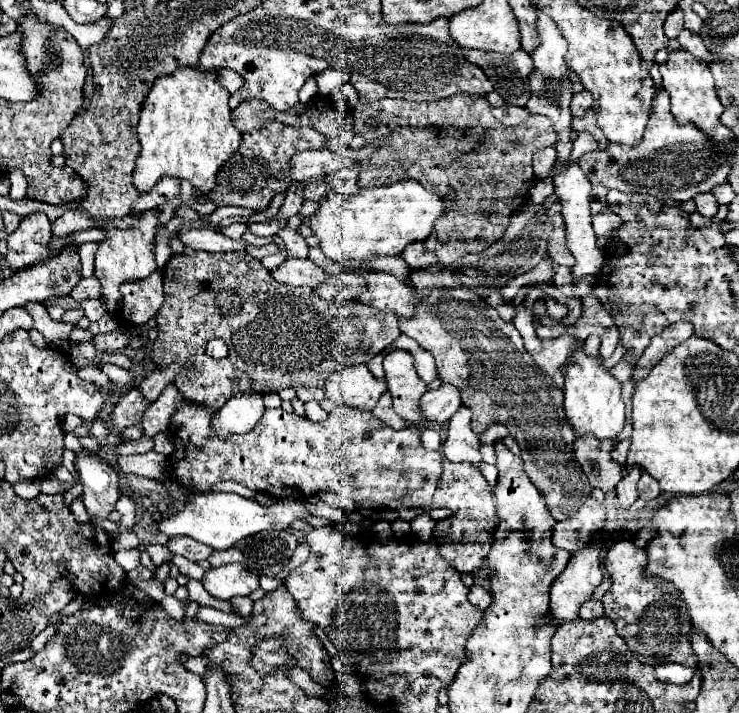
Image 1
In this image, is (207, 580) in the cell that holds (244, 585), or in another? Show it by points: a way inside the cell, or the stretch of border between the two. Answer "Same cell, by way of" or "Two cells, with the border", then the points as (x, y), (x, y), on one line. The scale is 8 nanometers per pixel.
Same cell, by way of (242, 585)

